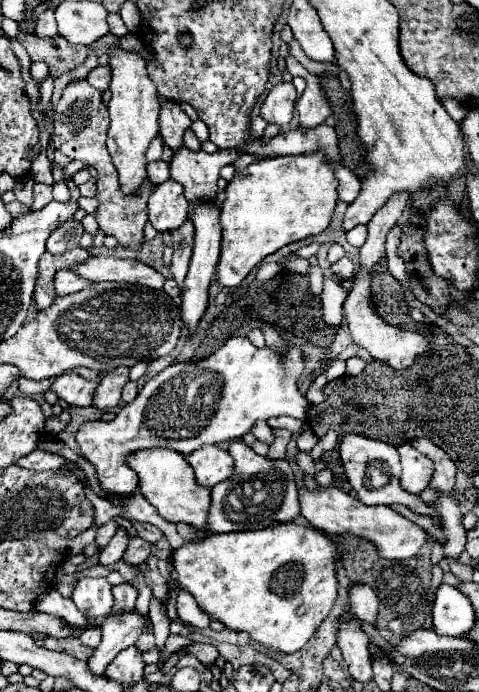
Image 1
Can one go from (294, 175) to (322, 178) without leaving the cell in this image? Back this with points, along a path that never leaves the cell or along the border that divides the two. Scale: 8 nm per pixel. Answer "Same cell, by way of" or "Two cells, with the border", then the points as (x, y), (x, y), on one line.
Same cell, by way of (308, 181)

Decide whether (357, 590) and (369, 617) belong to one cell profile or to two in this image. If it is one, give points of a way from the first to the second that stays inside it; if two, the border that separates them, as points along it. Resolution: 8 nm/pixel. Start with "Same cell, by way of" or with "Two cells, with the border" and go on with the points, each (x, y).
Same cell, by way of (362, 604)

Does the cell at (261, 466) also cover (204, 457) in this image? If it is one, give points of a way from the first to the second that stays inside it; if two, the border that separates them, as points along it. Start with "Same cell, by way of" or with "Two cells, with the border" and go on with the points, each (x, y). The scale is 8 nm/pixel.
Two cells, with the border (211, 488), (214, 488), (217, 484), (220, 484), (222, 481), (228, 480), (234, 474), (235, 461), (227, 449)

